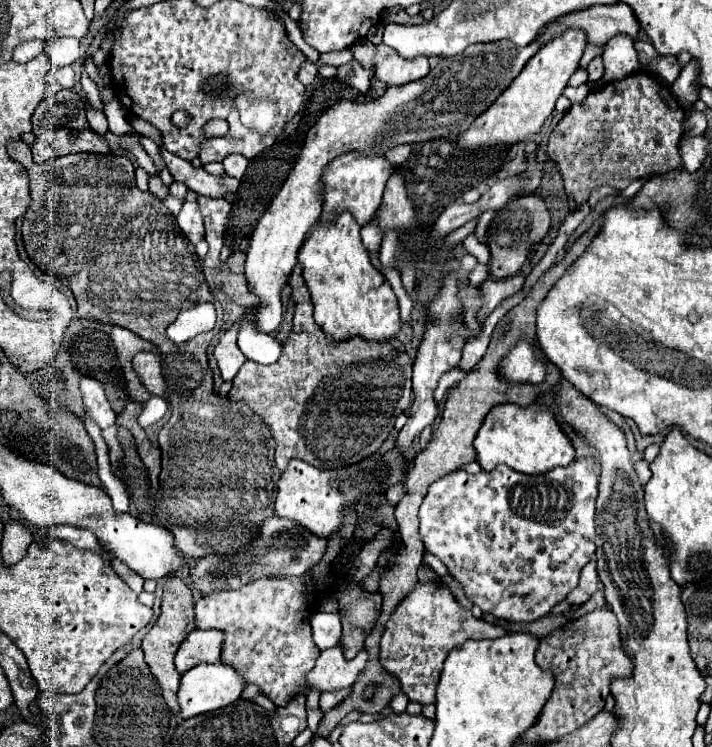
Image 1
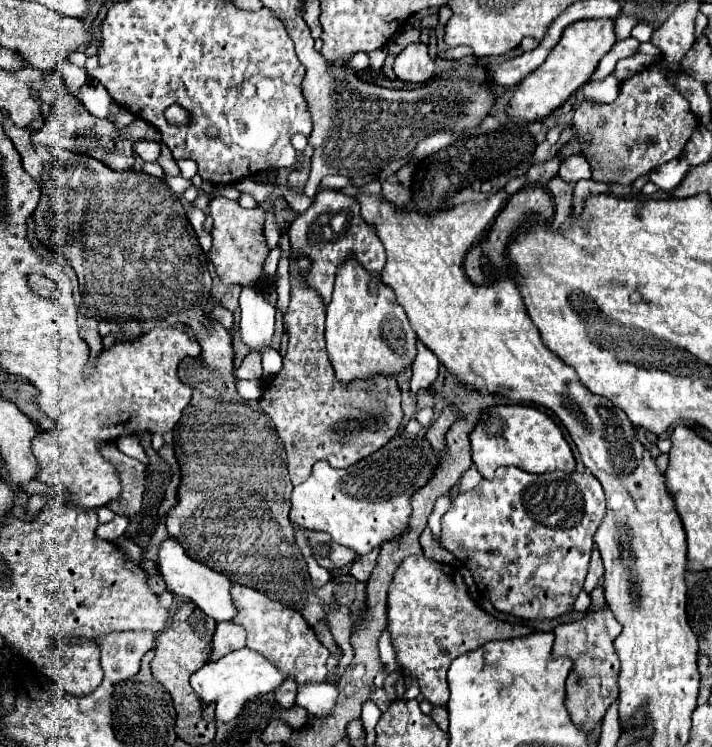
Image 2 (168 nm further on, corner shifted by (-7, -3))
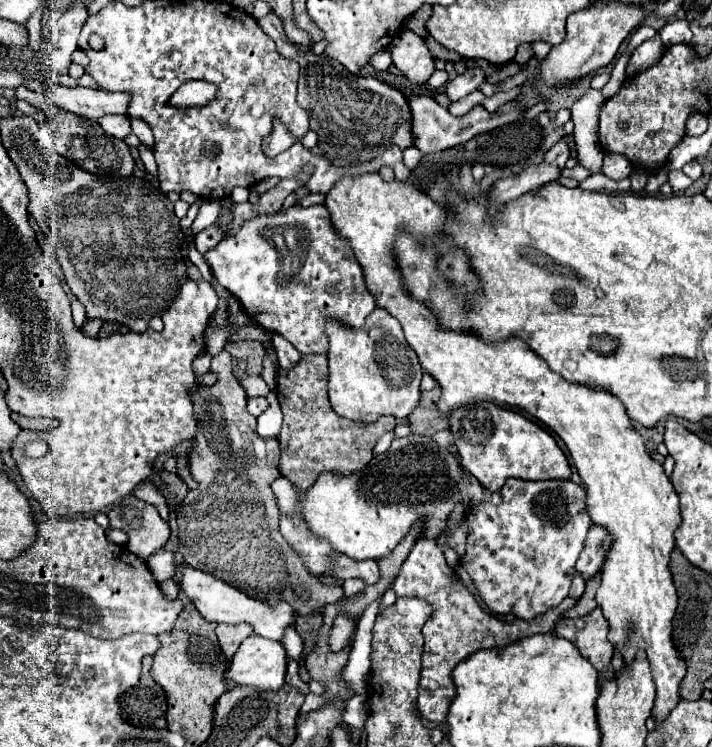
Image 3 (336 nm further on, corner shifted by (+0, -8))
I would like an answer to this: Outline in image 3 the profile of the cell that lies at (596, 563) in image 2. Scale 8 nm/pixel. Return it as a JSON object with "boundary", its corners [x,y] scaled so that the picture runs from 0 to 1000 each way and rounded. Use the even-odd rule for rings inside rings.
{"boundary":[[[830,704],[827,718],[822,720],[822,734],[810,750],[810,766],[819,771],[819,776],[830,776],[844,763],[850,734],[855,734],[855,718],[850,718],[847,707]]]}

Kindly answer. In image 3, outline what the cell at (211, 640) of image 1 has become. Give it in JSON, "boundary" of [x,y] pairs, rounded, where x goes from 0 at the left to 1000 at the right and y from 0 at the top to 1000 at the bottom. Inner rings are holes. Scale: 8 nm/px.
{"boundary":[[[308,835],[305,838],[305,854],[308,854],[308,865],[313,870],[313,878],[322,884],[327,878],[327,873],[336,867],[336,862],[355,849],[355,841],[350,841],[350,835]]]}

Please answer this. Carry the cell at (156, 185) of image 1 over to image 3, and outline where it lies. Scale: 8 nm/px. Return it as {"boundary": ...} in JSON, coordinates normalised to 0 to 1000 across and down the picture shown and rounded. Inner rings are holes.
{"boundary":[[[409,276],[383,289],[350,295],[338,311],[316,319],[299,335],[291,335],[285,345],[294,353],[302,375],[338,404],[355,431],[381,444],[395,444],[423,474],[459,471],[456,428],[462,423],[504,439],[513,431],[513,423],[518,423],[518,418],[527,412],[524,394],[513,383],[510,359],[501,351],[490,324],[479,321],[468,305],[462,281],[456,276]]]}

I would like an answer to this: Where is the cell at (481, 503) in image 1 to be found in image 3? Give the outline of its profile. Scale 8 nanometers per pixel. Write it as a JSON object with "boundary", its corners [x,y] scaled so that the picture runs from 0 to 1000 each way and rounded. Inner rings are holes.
{"boundary":[[[715,640],[709,653],[690,659],[684,669],[662,683],[662,701],[656,693],[625,712],[628,731],[639,736],[647,758],[662,771],[673,798],[695,822],[721,822],[735,830],[749,830],[763,819],[785,811],[802,787],[808,771],[808,752],[822,734],[822,718],[830,707],[824,688],[824,659],[802,643],[743,645]]]}

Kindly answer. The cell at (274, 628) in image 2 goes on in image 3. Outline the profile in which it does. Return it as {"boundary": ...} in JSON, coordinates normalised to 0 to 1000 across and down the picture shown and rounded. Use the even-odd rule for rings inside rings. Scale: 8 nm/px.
{"boundary":[[[412,835],[400,841],[400,849],[395,854],[395,862],[400,865],[406,884],[423,884],[423,878],[426,878],[426,857],[417,849],[417,843],[414,843]]]}

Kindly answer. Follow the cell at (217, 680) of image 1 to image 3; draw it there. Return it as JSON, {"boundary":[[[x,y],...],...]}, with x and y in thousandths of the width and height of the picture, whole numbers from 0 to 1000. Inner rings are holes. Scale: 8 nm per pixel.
{"boundary":[[[353,849],[324,881],[316,910],[361,924],[392,924],[400,916],[403,878],[395,859]]]}

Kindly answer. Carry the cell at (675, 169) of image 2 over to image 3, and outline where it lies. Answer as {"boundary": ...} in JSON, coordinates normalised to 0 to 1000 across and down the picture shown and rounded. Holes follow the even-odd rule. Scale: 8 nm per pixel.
{"boundary":[[[940,228],[940,233],[937,233],[937,244],[942,246],[945,257],[959,257],[962,252],[971,249],[973,241],[971,241],[968,236],[962,236],[959,228]]]}

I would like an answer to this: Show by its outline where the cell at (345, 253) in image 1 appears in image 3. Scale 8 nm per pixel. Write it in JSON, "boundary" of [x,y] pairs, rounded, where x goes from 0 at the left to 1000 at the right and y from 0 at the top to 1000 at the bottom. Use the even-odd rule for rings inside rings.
{"boundary":[[[527,412],[518,423],[510,439],[493,439],[487,434],[479,434],[473,426],[462,426],[459,436],[459,455],[462,455],[462,535],[468,549],[476,557],[487,557],[490,562],[507,562],[507,565],[524,565],[535,554],[549,554],[555,560],[572,560],[580,546],[588,538],[588,511],[594,503],[594,493],[586,482],[586,474],[572,461],[566,450],[563,434],[546,423],[538,412]]]}

